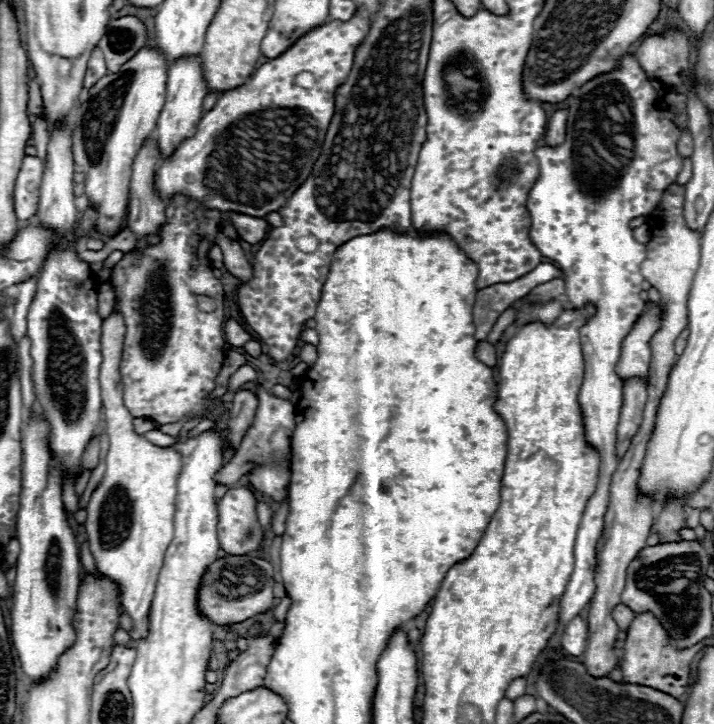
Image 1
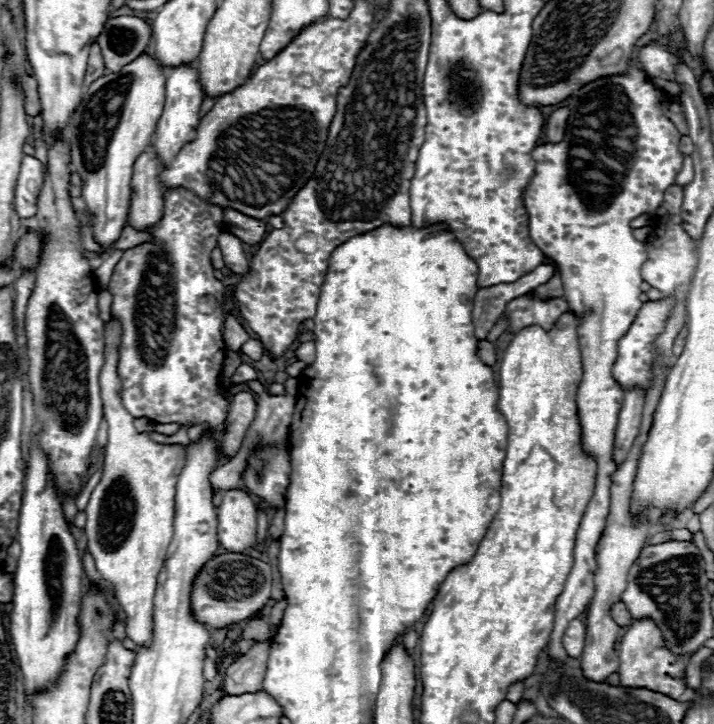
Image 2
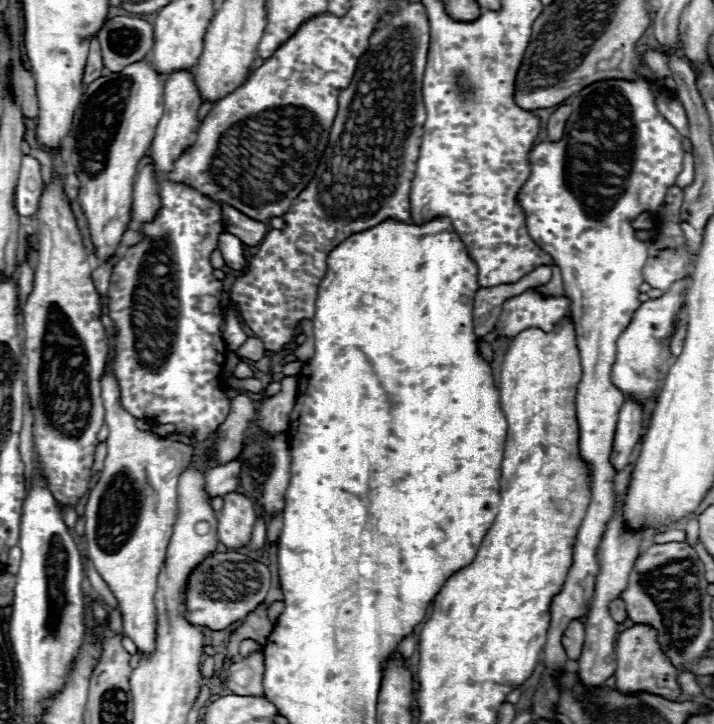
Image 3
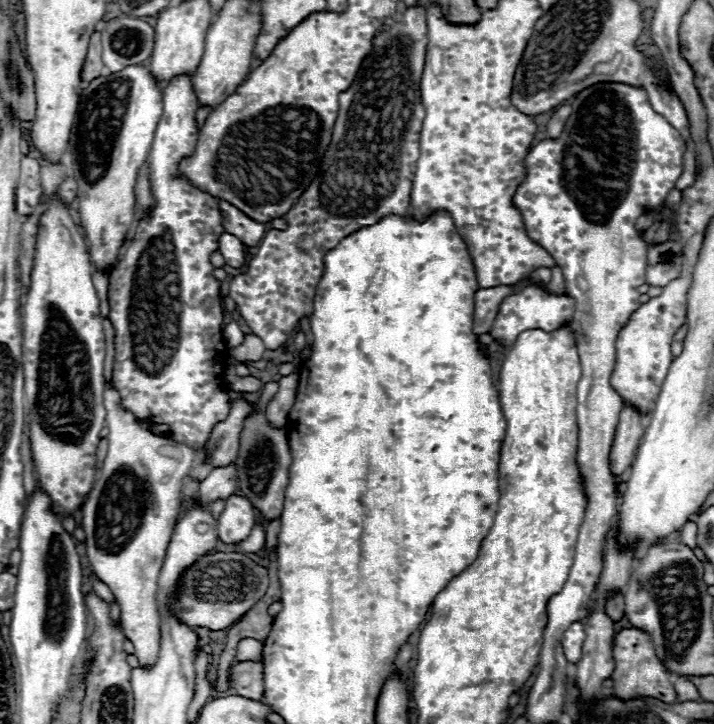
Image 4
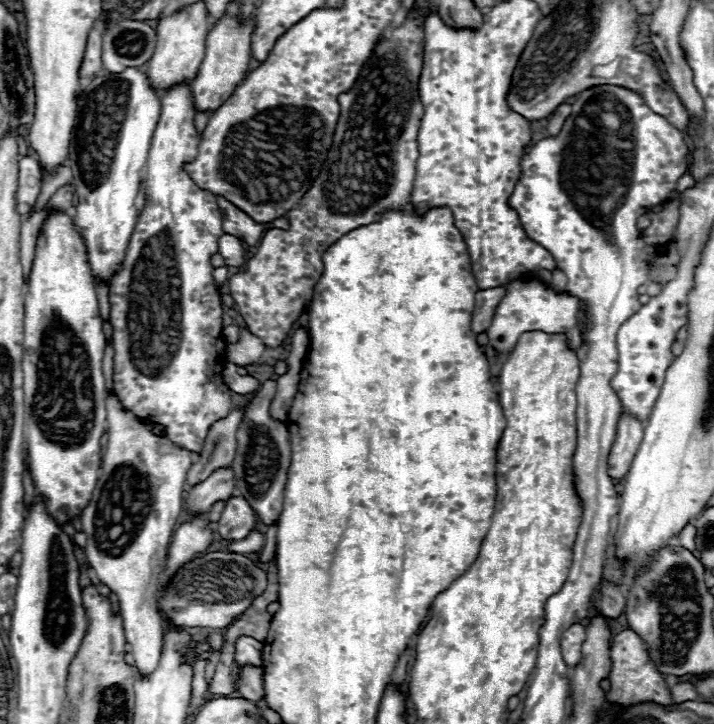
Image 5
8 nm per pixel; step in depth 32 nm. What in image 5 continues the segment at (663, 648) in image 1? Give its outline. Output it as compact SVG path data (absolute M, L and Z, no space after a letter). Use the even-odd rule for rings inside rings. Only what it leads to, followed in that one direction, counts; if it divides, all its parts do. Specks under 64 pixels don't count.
M622 630L620 634L614 636L610 656L612 656L612 672L608 680L612 688L610 694L606 696L610 702L618 702L622 706L636 704L636 702L650 702L650 700L664 706L672 702L672 692L666 682L666 676L658 672L656 664L650 660L650 650L634 630Z

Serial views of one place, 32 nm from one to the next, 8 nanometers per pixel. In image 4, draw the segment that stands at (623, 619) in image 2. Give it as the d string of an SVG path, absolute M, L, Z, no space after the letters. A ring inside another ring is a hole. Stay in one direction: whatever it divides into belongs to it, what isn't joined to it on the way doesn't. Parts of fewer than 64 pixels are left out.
M622 592L616 594L614 598L610 598L610 600L606 602L606 612L608 612L608 616L610 616L612 620L616 620L616 622L624 618L624 598L622 598Z

